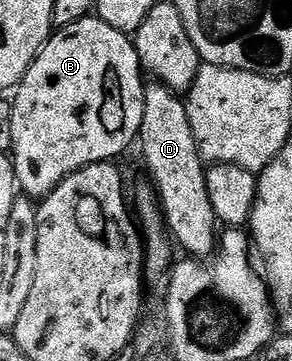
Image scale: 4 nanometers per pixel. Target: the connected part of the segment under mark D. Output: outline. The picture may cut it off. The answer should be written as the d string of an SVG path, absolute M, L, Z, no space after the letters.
M156 81L145 85L140 147L172 242L176 246L178 243L185 250L184 254L194 259L212 255L219 246L219 224L207 193L207 164L197 148L195 133L191 133L191 117L187 117L185 99Z

